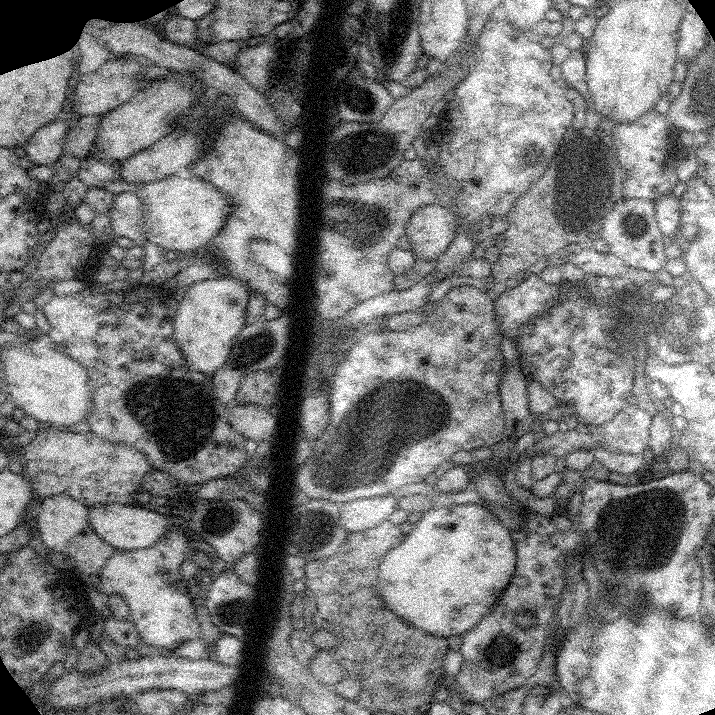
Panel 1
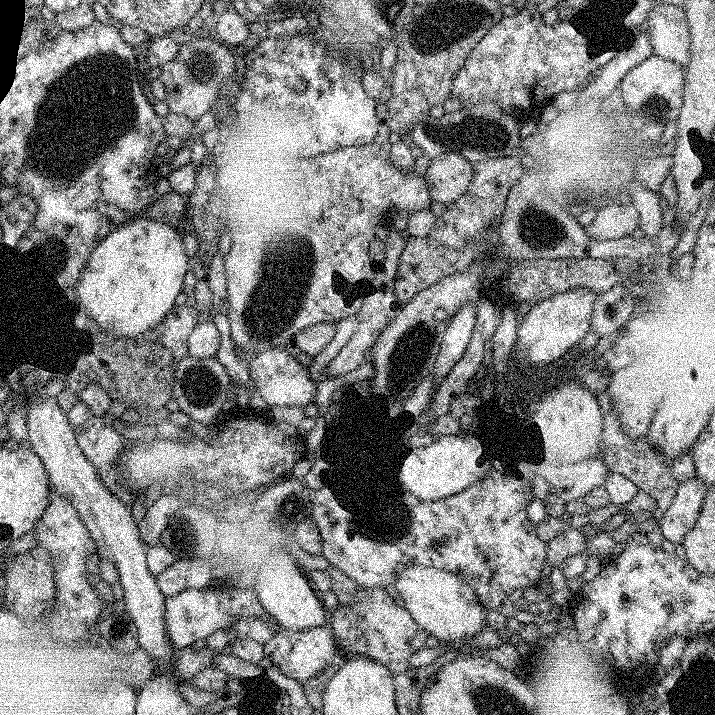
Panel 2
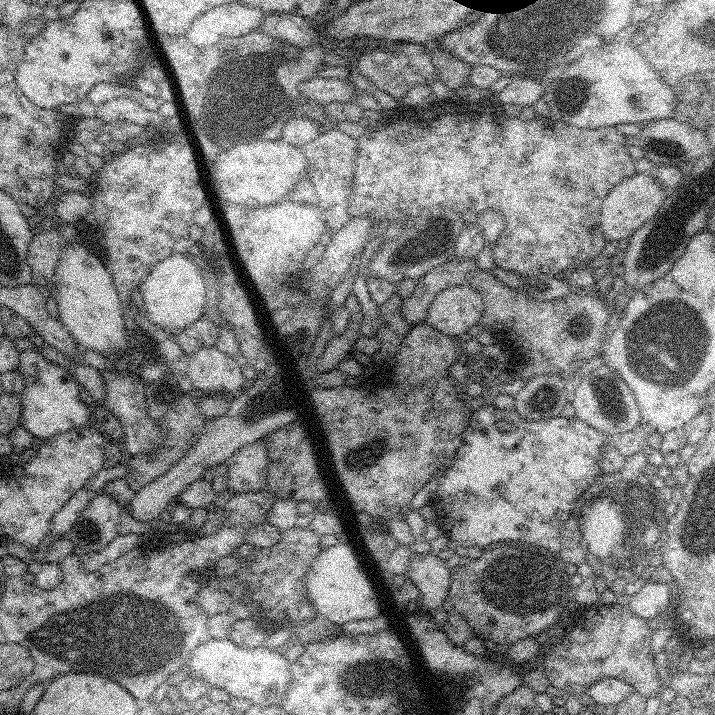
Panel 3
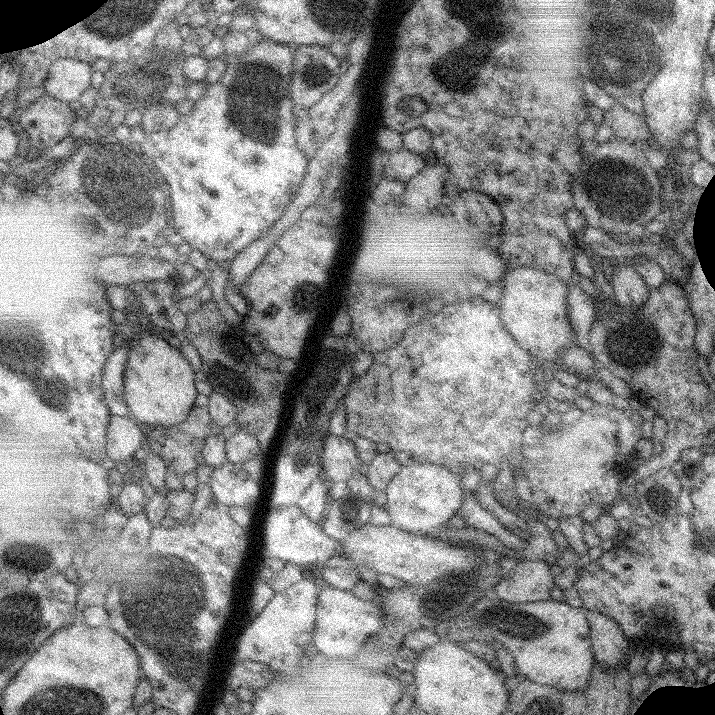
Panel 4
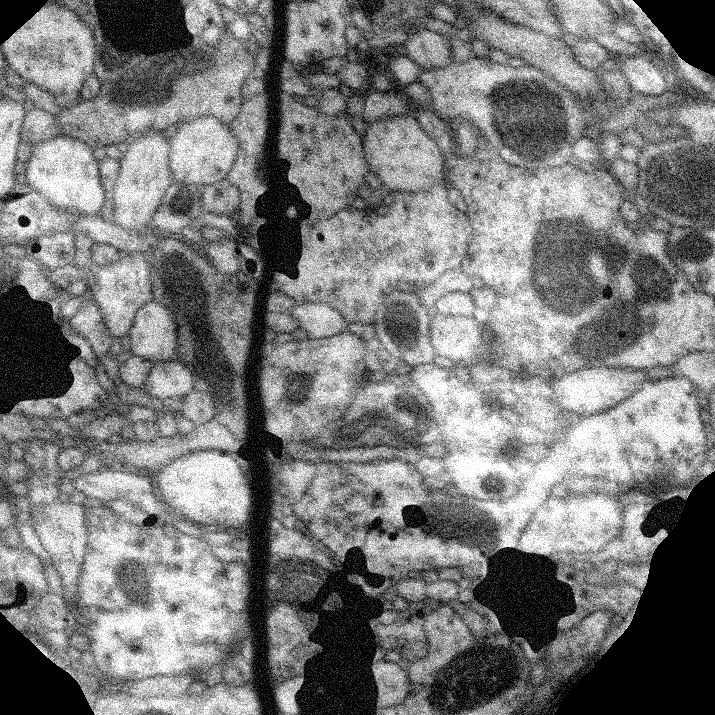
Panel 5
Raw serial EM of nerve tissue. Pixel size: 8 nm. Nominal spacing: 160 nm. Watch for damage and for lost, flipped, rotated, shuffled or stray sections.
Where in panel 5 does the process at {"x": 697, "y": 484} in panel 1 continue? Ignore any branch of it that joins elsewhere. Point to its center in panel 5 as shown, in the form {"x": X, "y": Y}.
{"x": 154, "y": 603}

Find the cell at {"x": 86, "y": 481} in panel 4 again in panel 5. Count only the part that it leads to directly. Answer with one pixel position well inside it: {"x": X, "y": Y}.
{"x": 60, "y": 527}

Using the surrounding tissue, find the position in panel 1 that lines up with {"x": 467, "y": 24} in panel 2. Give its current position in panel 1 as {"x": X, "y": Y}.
{"x": 578, "y": 159}

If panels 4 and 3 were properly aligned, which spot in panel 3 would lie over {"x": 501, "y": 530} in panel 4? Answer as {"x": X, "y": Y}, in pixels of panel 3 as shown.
{"x": 113, "y": 256}

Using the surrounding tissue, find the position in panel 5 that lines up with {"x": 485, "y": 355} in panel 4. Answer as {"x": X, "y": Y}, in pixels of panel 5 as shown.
{"x": 331, "y": 154}

